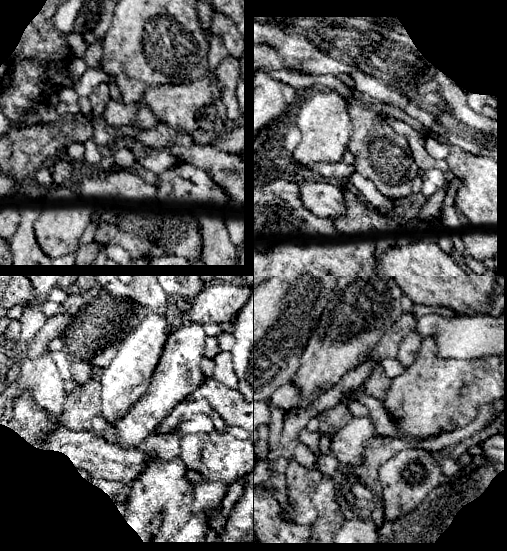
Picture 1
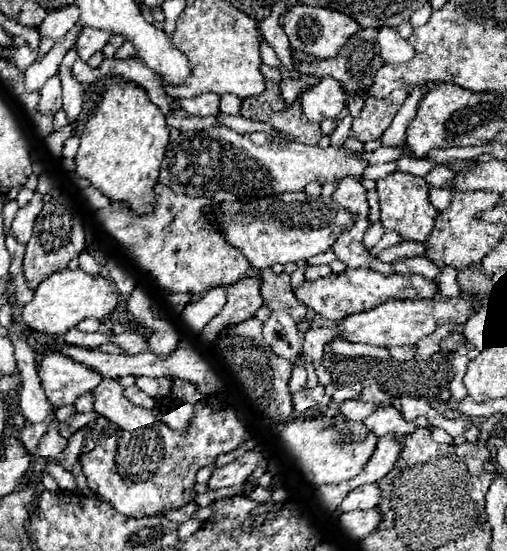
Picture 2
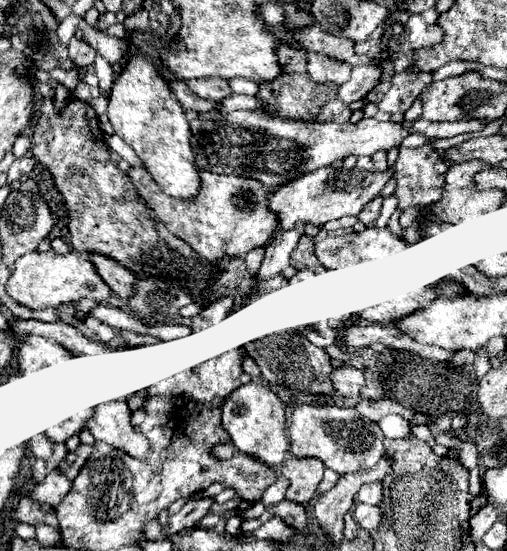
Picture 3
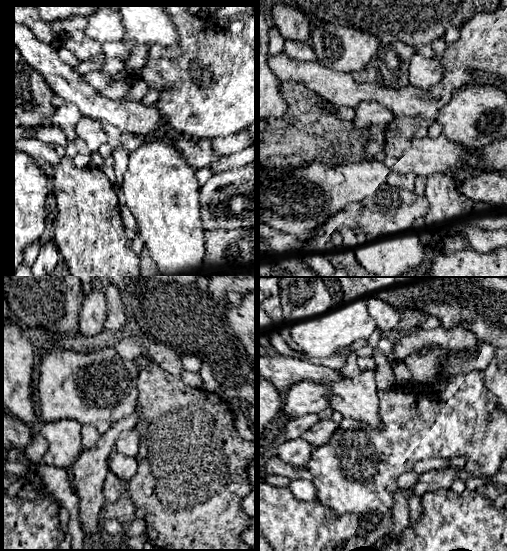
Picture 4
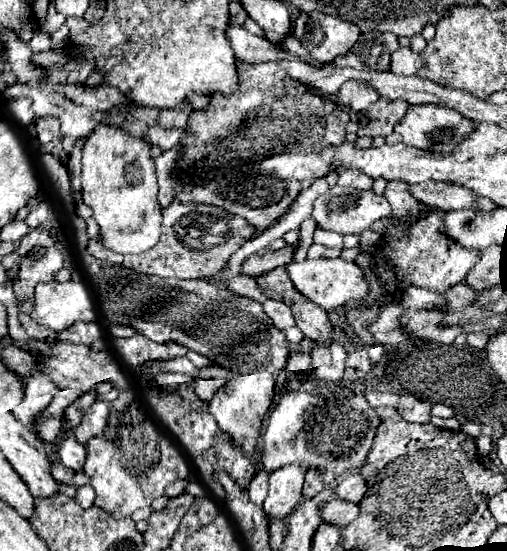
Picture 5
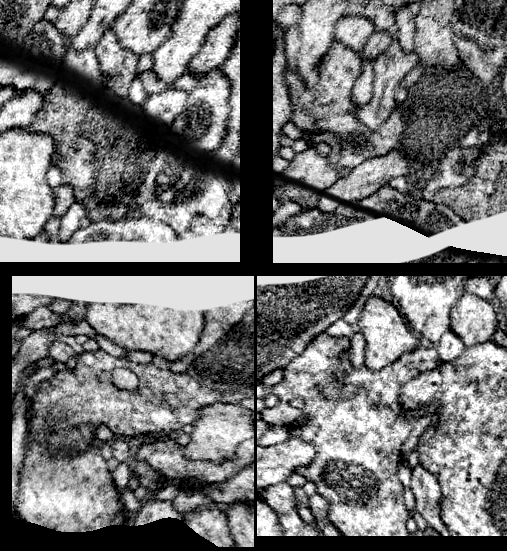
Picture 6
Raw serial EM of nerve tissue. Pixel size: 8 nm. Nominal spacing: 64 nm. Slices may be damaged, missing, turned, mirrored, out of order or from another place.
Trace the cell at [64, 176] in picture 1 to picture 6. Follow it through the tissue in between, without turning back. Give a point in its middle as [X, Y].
[450, 346]

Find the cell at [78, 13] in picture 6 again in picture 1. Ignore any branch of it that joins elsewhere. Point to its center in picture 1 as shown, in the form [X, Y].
[353, 535]

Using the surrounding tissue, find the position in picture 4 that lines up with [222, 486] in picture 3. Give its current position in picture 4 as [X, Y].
[477, 453]

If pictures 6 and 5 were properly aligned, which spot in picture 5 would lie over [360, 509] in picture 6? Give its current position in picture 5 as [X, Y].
[118, 459]

